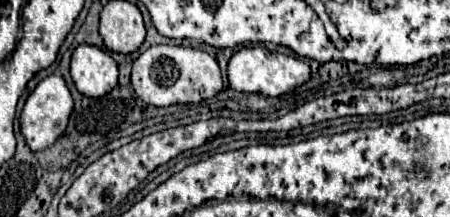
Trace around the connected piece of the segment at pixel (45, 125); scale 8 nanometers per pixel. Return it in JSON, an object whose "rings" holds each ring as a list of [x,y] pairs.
{"rings":[[[50,74],[30,92],[20,114],[20,132],[26,138],[26,144],[30,146],[32,152],[46,150],[56,142],[56,138],[66,130],[68,118],[72,114],[72,106],[74,106],[72,94],[60,74]]]}

